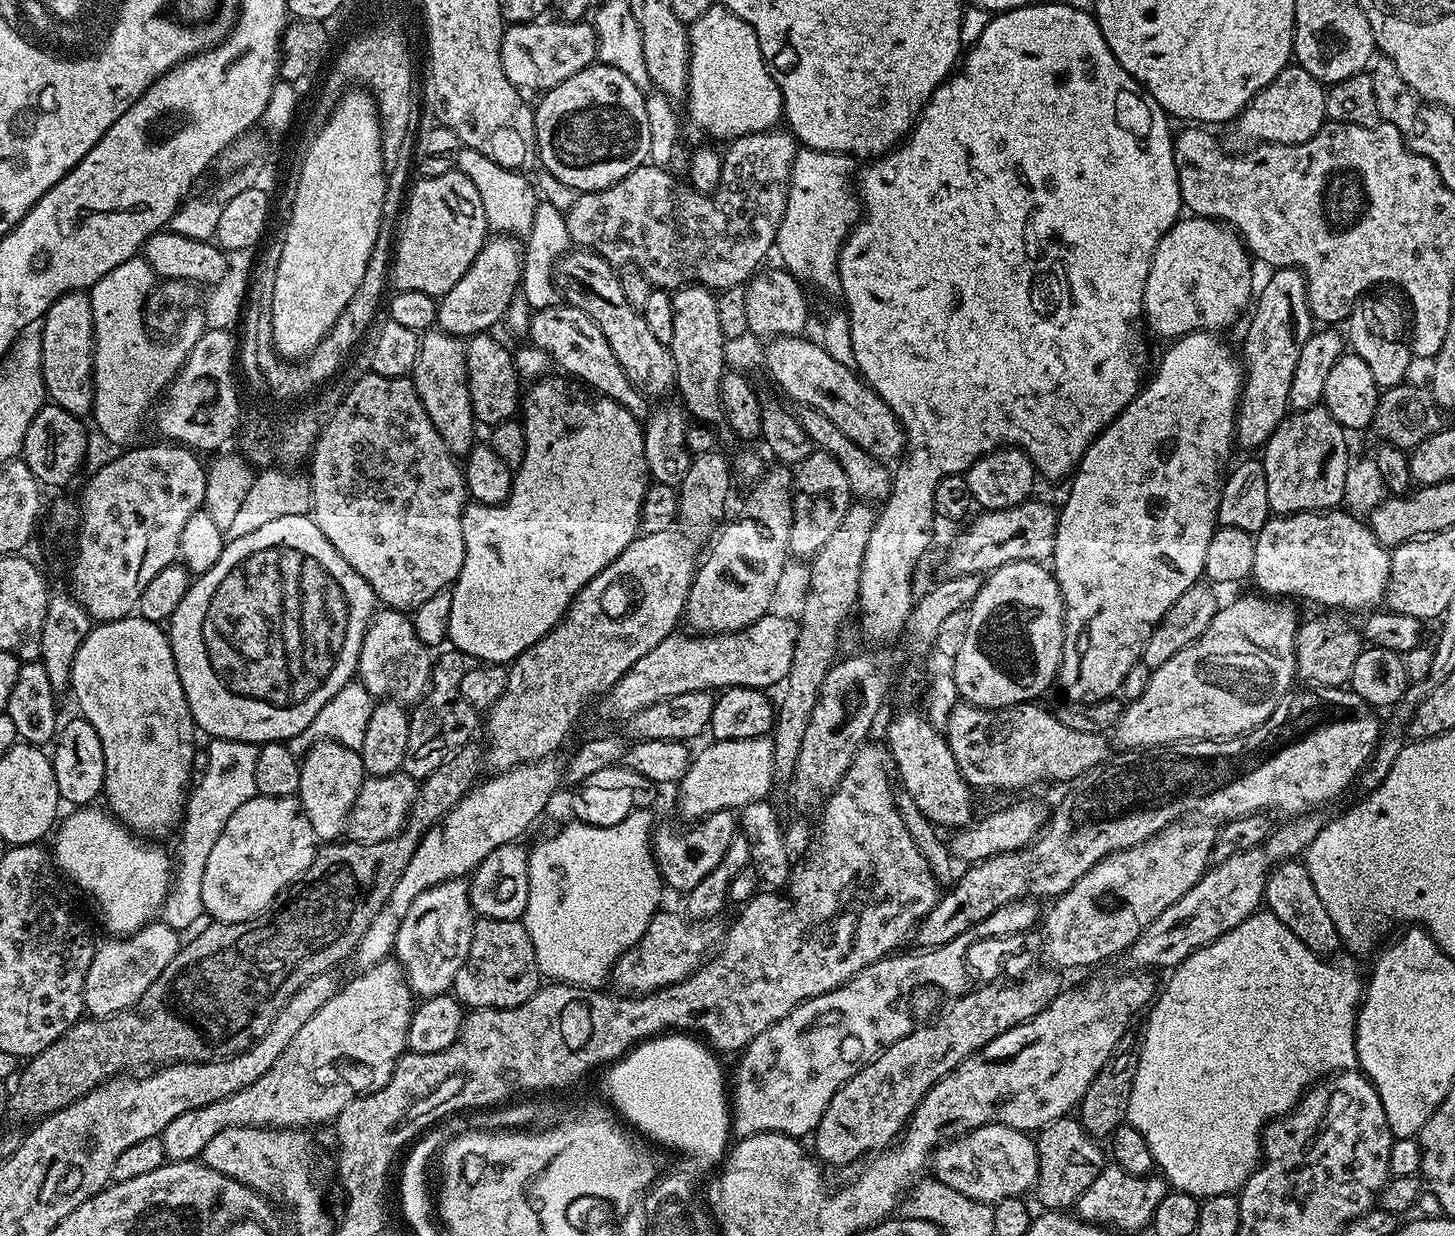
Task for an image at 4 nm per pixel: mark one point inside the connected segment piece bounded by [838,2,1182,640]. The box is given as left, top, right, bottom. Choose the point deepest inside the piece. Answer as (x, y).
(993, 284)

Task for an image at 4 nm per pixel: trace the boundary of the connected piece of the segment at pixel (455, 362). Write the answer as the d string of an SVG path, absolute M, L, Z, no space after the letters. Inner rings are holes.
M439 326L433 327L421 335L418 358L410 373L411 382L418 390L418 398L422 406L426 406L426 414L430 414L430 422L434 422L438 434L442 434L442 442L446 442L457 458L467 457L474 447L474 417L466 370L467 350L467 343L461 337L444 332Z

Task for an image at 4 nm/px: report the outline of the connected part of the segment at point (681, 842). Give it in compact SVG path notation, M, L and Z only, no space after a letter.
M735 811L715 812L704 817L703 820L697 820L685 832L679 832L672 824L655 825L652 833L652 854L656 858L656 864L660 867L660 878L669 889L672 888L680 894L686 894L718 862L722 862L722 854L730 850L730 842L738 835L738 816Z

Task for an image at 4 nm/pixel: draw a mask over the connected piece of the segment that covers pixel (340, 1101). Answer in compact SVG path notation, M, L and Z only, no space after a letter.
M389 958L372 968L365 968L348 985L341 987L294 1034L294 1039L282 1054L278 1054L278 1062L266 1070L258 1082L246 1086L241 1092L222 1098L218 1102L210 1102L201 1108L186 1110L186 1114L178 1114L170 1126L160 1133L160 1141L164 1143L164 1155L169 1161L194 1160L203 1153L206 1142L214 1138L224 1128L251 1128L267 1126L269 1128L295 1128L308 1126L304 1124L324 1124L335 1121L354 1098L365 1096L368 1092L382 1090L386 1082L390 1082L396 1062L404 1055L408 1047L408 1027L414 1007L414 993L404 974L404 968L395 958Z

